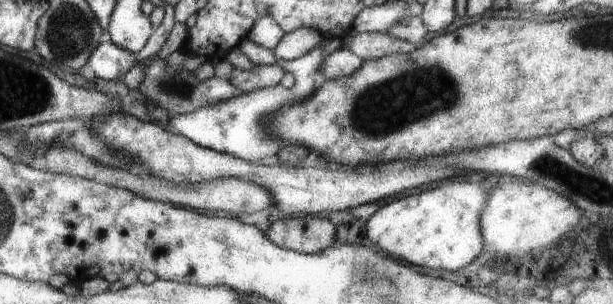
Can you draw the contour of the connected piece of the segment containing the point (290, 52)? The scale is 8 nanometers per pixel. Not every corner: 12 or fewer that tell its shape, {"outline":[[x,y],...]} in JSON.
{"outline":[[317,32],[285,33],[272,52],[292,60],[321,45]]}

